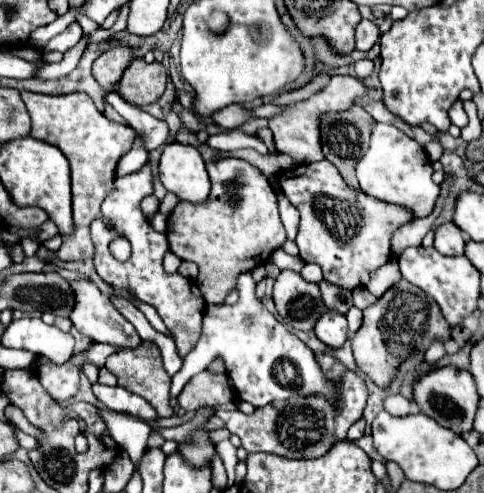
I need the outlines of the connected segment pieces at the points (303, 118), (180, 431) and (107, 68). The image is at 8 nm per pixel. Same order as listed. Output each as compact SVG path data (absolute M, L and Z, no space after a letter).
M329 90L329 94L327 92L319 92L319 94L311 96L305 102L291 104L285 114L275 116L275 118L269 118L269 128L271 128L273 138L275 138L275 148L281 154L291 156L299 164L311 164L311 162L323 160L321 132L319 132L319 116L325 114L325 112L341 112L345 108L351 108L351 106L337 106L337 104L339 104L337 90Z
M197 410L195 416L189 422L183 422L181 426L165 428L161 434L165 440L175 440L177 450L181 452L183 460L191 464L193 468L201 468L203 464L211 464L215 454L215 444L211 440L211 432L203 426L209 422L213 412L203 414L203 410Z
M113 46L105 50L93 64L95 80L105 90L111 90L121 80L121 74L127 68L127 62L131 62L131 58L133 58L131 46Z

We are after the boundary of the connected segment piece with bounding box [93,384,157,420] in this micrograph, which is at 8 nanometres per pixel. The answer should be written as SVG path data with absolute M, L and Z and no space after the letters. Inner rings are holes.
M93 384L93 394L97 400L107 406L113 412L125 412L143 420L155 420L157 412L155 408L147 406L147 400L141 396L135 396L133 392L121 388L121 386L103 386L103 384Z

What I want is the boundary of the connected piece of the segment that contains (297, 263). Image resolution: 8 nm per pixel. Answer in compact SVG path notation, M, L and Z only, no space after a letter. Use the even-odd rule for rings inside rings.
M279 248L271 254L271 262L275 266L279 266L281 270L293 270L293 272L301 272L301 268L305 266L305 262L301 258L295 258L295 256L287 254L283 248Z

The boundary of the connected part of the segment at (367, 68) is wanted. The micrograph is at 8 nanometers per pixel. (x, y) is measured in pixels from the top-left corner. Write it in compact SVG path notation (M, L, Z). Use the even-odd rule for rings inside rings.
M366 58L357 61L354 64L354 67L355 73L358 74L356 77L359 79L364 79L371 76L371 74L373 74L373 68L375 68L375 66L373 66L373 61Z

